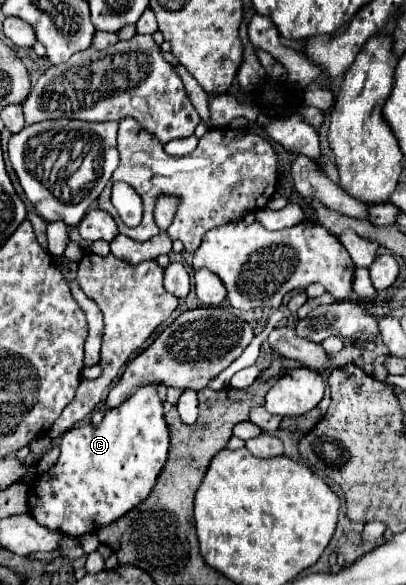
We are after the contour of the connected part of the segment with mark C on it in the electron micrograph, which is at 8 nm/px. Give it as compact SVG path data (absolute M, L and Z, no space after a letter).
M141 385L125 403L111 409L99 425L75 425L61 437L61 455L57 463L43 475L37 475L29 487L29 513L45 527L63 531L73 537L93 533L107 523L123 517L135 505L147 499L157 475L167 461L169 429L163 417L163 401L159 397L159 385Z

